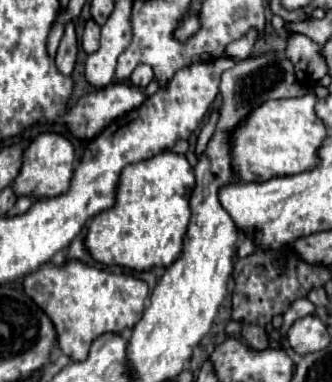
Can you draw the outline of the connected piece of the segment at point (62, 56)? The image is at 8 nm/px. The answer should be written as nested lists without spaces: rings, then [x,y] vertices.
[[[67,23],[65,33],[63,33],[63,39],[61,39],[61,45],[59,45],[59,49],[57,49],[57,57],[55,57],[57,69],[59,69],[61,73],[69,75],[69,73],[73,71],[75,59],[77,59],[77,39],[75,39],[75,27],[73,27],[73,23]]]

